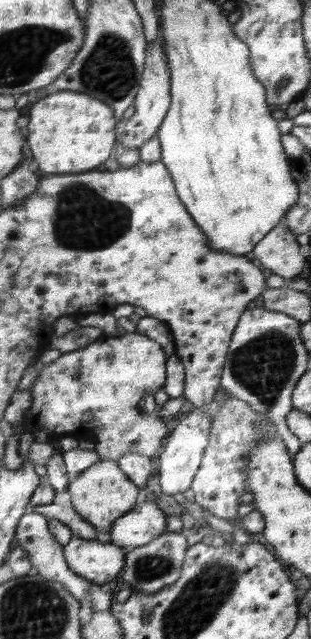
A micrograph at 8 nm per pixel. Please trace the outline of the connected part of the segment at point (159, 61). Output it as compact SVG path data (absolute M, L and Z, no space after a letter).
M159 36L149 44L147 65L144 69L143 82L140 85L139 96L135 100L135 112L125 122L120 123L120 142L128 148L139 149L144 142L159 133L164 117L171 106L171 69L166 57L166 41Z

